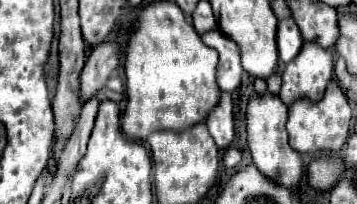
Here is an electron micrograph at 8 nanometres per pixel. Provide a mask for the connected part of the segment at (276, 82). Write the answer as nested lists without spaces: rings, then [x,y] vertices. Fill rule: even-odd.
[[[280,62],[278,68],[276,68],[276,72],[272,76],[268,76],[268,80],[266,80],[268,82],[268,90],[272,90],[272,94],[278,94],[278,90],[280,90],[280,78],[282,78],[284,68],[286,68],[286,64]]]

